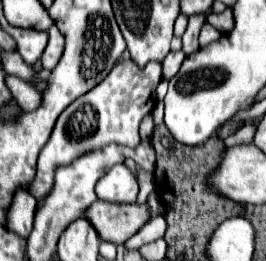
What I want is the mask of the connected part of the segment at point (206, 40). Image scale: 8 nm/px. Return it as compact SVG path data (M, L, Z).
M204 24L204 26L202 26L202 32L200 32L200 48L204 48L204 46L212 44L212 42L214 42L214 40L218 40L218 38L220 38L220 32L218 32L218 30L214 30L214 26Z

